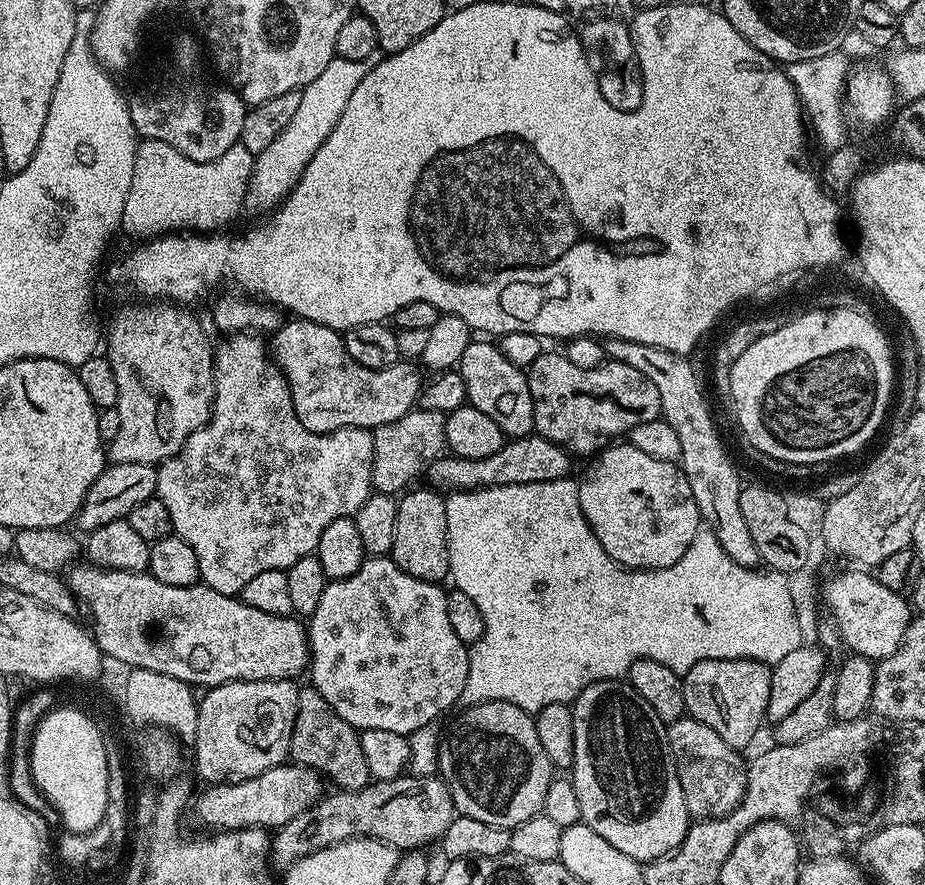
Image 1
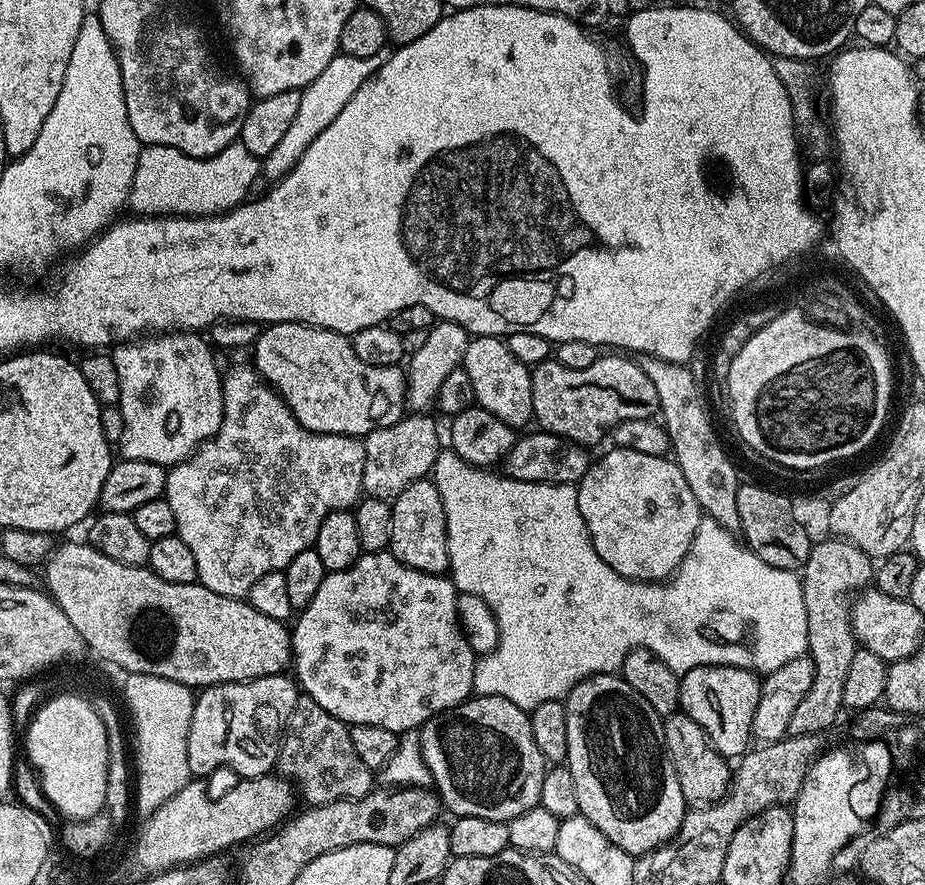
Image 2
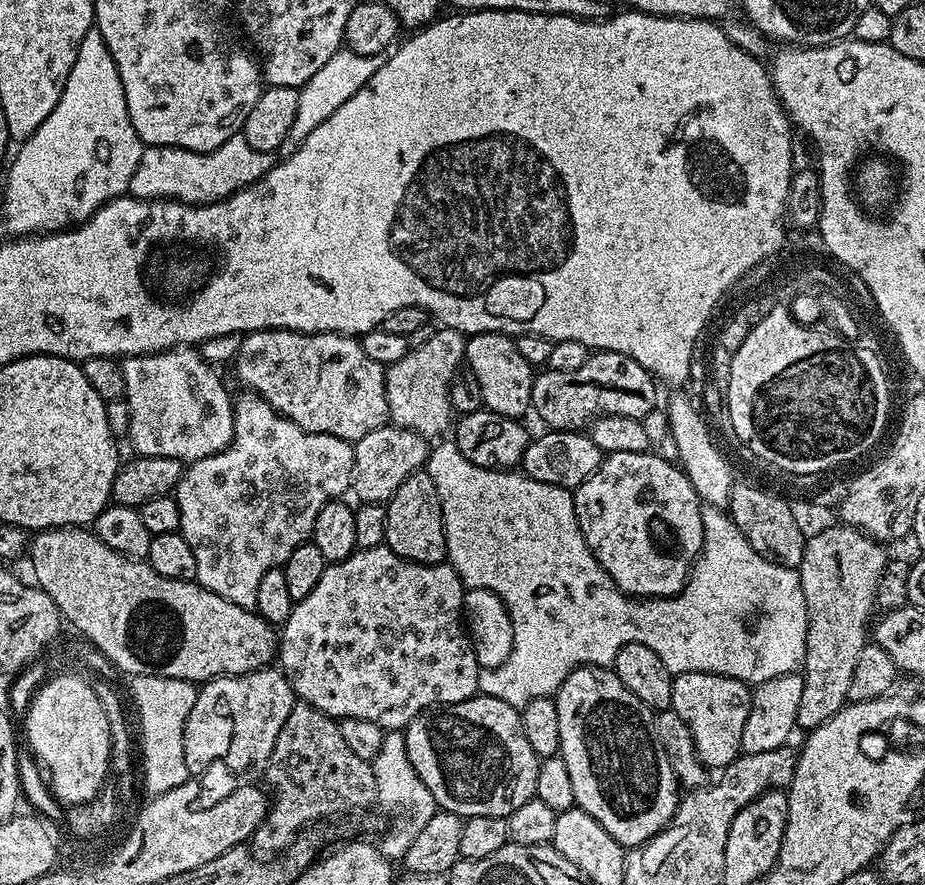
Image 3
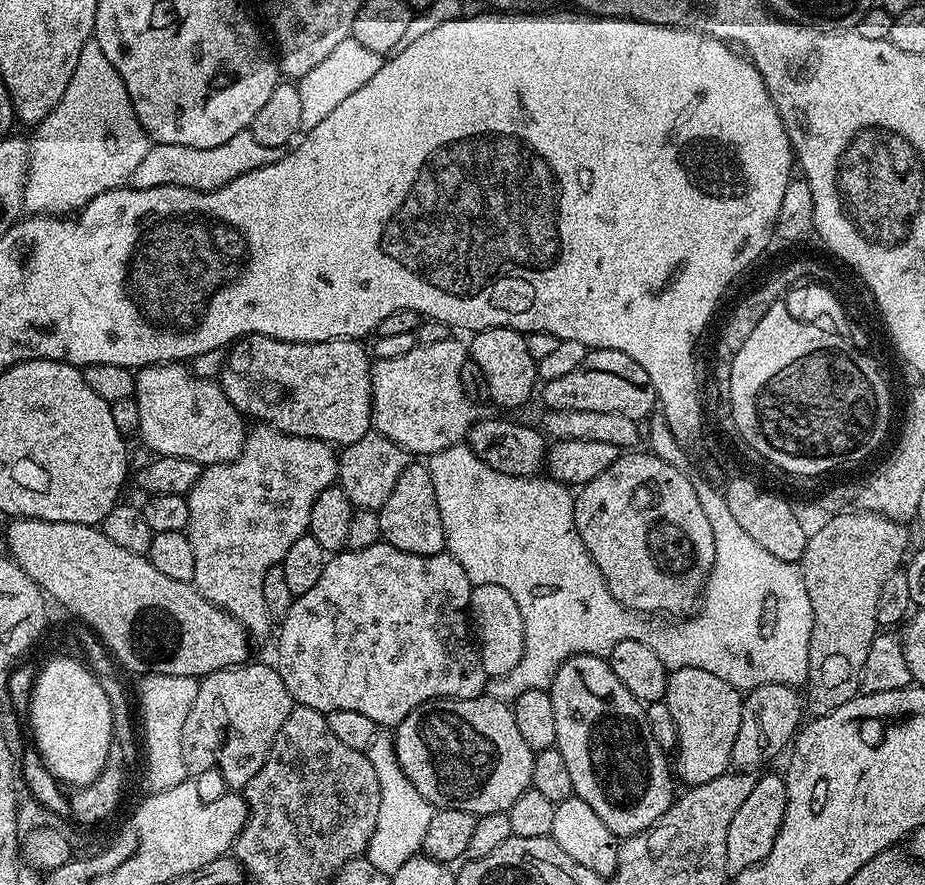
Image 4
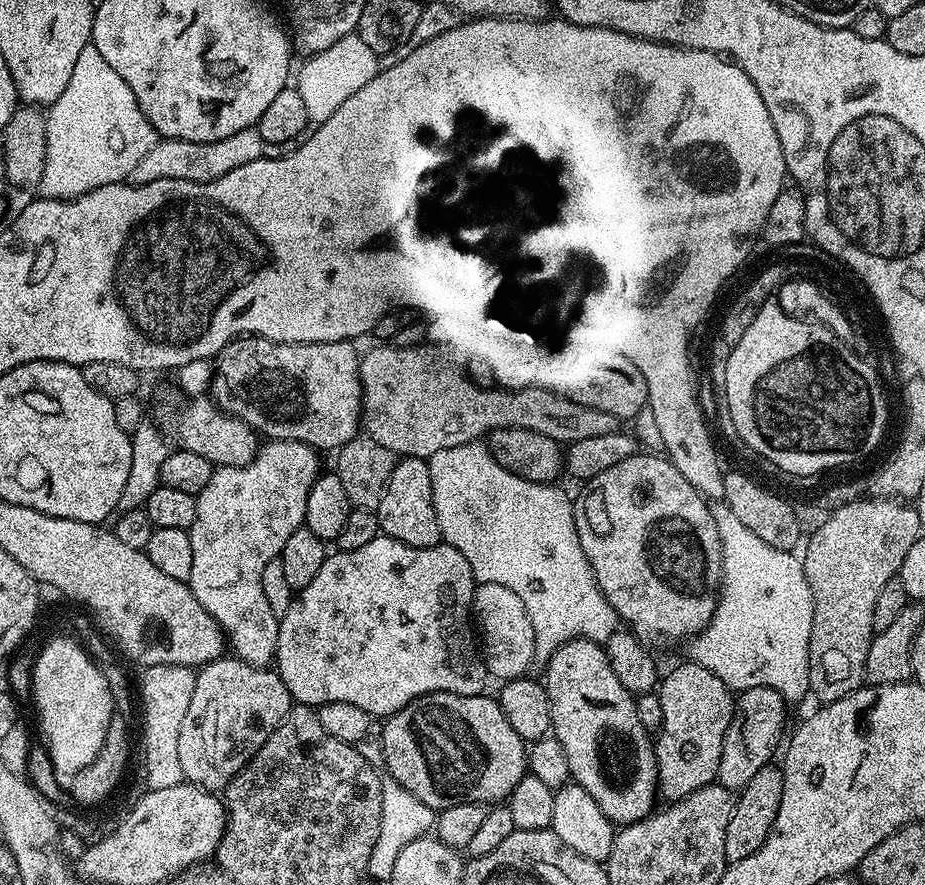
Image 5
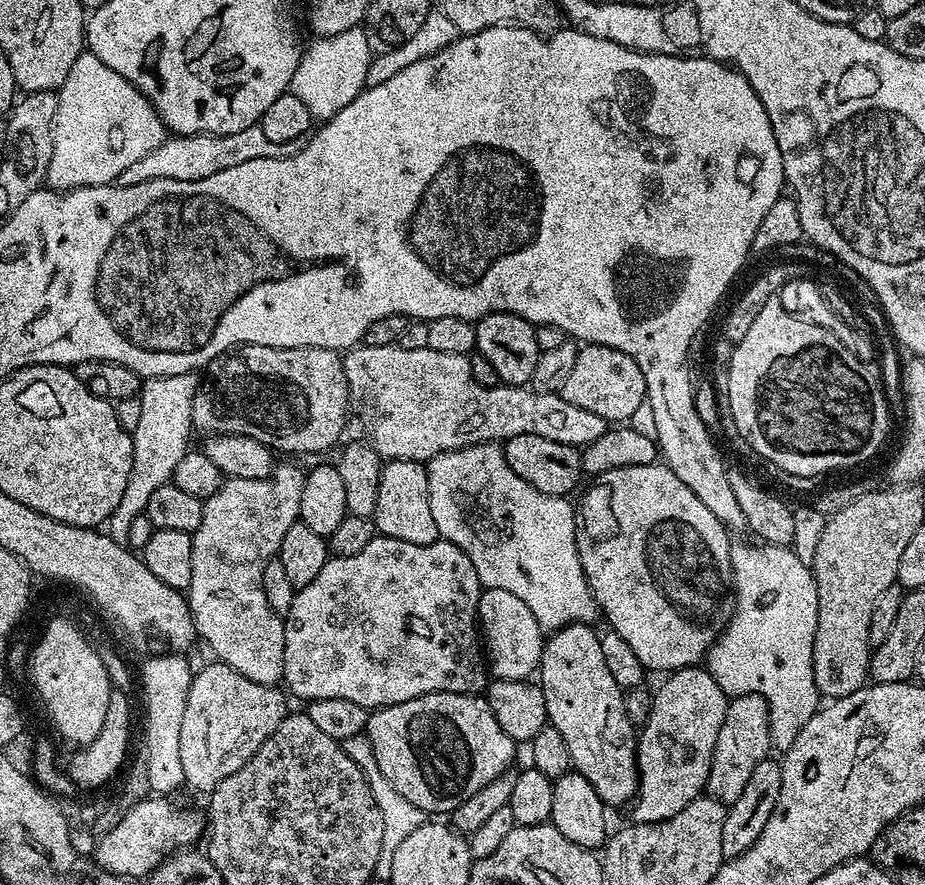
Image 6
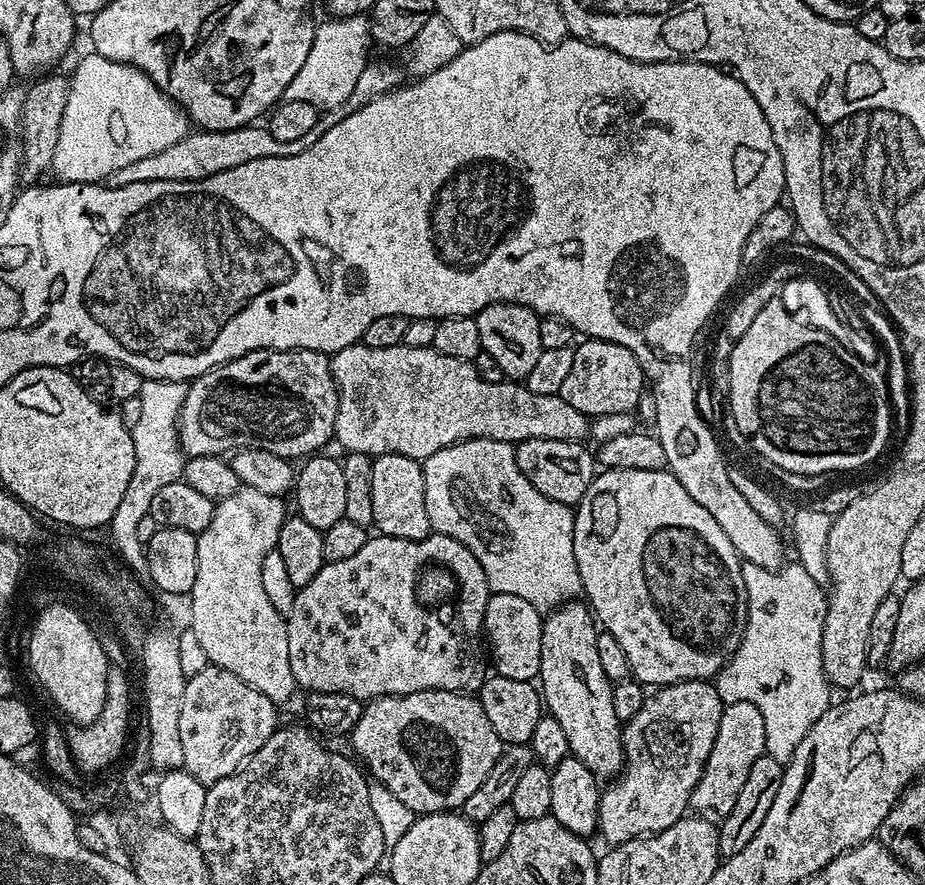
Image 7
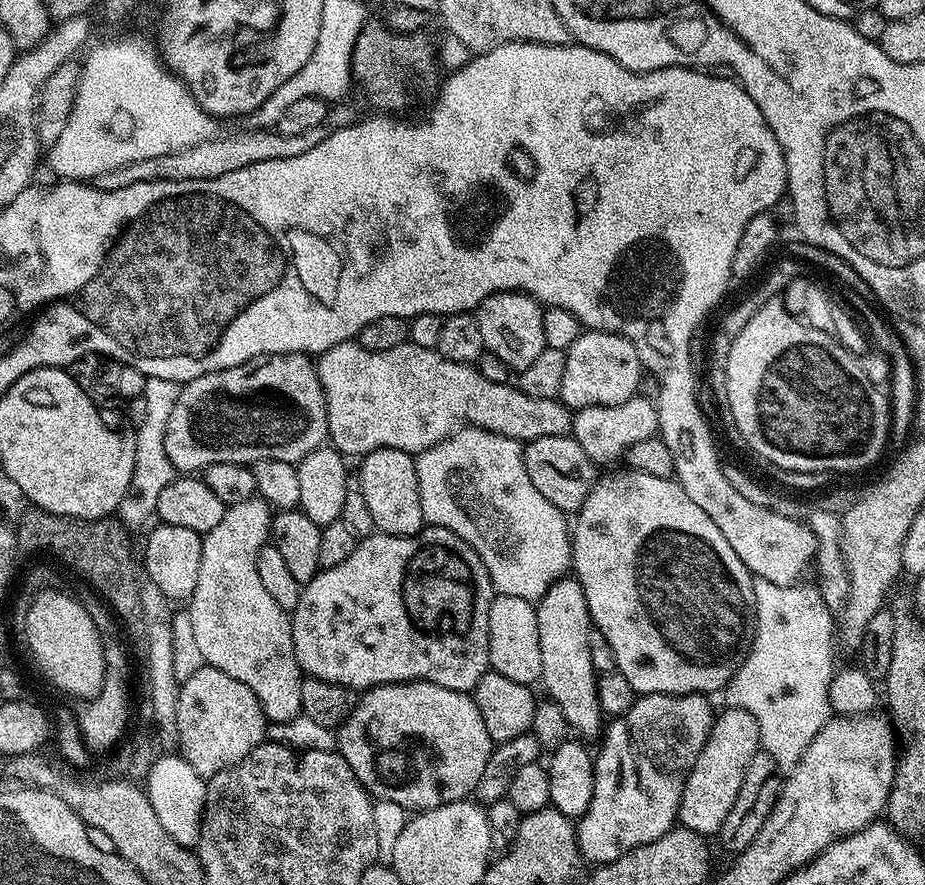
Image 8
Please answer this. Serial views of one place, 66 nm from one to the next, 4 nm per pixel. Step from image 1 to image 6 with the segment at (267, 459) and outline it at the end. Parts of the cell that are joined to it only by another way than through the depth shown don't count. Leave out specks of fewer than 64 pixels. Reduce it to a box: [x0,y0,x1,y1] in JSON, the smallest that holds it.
[186,463,305,686]

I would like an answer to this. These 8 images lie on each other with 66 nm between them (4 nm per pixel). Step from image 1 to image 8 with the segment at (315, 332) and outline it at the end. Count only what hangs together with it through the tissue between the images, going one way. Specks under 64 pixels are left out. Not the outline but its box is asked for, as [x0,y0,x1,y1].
[164,352,328,474]

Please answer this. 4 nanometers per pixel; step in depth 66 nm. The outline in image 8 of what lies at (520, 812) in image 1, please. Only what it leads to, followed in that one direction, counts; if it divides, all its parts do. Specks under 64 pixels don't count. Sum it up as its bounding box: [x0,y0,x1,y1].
[336,680,494,814]

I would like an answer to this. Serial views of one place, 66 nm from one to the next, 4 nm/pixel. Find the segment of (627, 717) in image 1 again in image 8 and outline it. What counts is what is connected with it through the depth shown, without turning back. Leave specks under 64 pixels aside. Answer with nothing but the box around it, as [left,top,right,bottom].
[535,578,602,737]

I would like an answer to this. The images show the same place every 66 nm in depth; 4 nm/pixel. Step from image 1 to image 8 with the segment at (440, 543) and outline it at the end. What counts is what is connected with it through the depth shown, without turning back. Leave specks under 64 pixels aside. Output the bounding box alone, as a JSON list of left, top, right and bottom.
[359,448,426,537]

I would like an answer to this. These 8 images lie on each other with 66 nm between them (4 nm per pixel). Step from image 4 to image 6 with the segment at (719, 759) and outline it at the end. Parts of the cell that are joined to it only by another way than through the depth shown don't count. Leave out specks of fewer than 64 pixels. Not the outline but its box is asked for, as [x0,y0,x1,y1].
[631,666,729,824]

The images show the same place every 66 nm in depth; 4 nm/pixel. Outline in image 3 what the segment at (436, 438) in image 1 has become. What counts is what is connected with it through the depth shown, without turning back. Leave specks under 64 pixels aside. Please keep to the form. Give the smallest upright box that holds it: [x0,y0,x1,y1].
[351,426,430,504]

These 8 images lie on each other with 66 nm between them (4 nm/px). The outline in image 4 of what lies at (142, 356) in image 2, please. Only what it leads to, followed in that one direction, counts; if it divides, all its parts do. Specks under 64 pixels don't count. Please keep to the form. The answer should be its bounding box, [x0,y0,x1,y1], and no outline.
[135,362,246,466]

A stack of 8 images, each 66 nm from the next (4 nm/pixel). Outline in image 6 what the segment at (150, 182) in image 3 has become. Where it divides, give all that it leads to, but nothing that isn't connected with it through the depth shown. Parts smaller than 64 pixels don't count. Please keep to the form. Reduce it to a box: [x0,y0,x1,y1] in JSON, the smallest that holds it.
[114,126,306,186]

